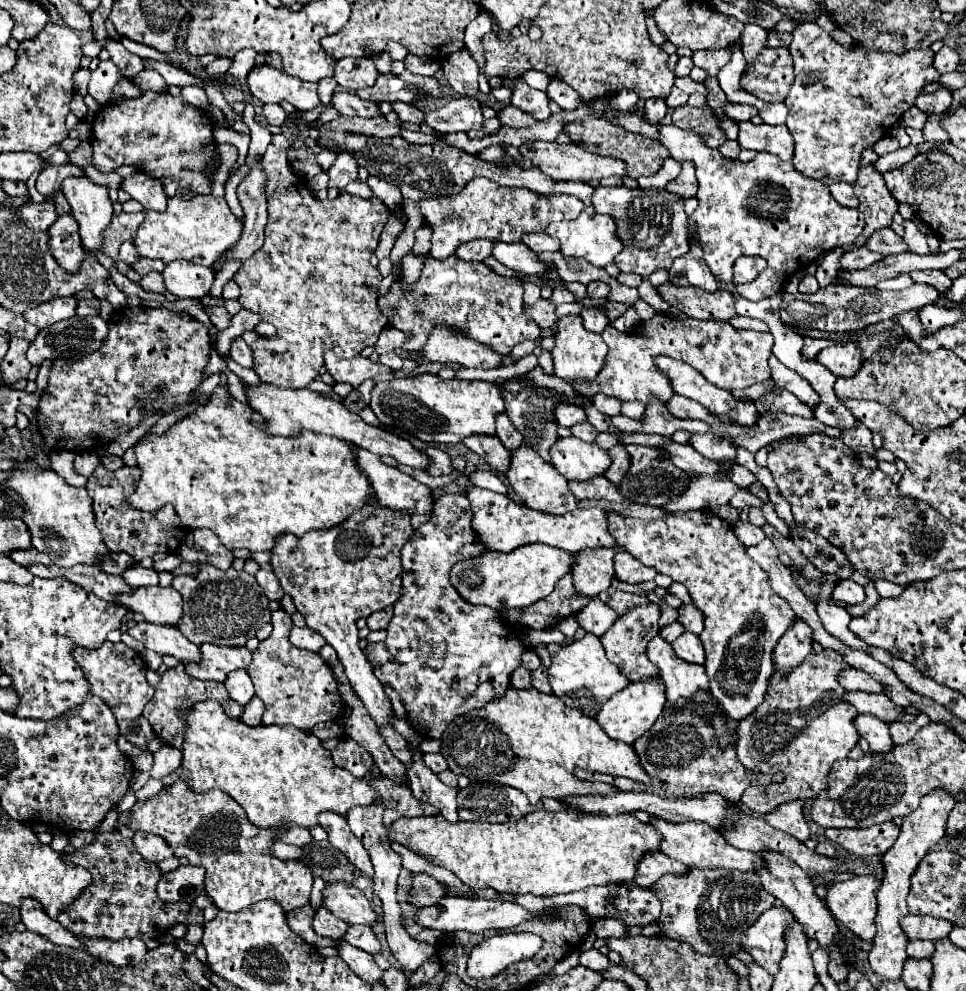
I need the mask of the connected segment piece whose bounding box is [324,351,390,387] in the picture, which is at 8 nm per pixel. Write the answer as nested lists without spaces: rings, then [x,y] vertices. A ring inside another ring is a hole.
[[[332,351],[324,353],[324,367],[336,379],[336,383],[350,383],[352,387],[358,387],[364,379],[372,379],[378,373],[390,371],[386,365],[372,363],[366,357],[358,355],[354,359],[340,359]]]

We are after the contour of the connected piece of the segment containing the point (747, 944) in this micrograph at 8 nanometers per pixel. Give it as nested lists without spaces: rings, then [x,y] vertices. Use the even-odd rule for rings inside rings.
[[[772,907],[762,913],[742,937],[742,949],[750,953],[758,965],[768,969],[770,975],[778,973],[778,961],[782,959],[782,949],[786,949],[782,933],[790,921],[794,921],[794,917],[788,909]]]

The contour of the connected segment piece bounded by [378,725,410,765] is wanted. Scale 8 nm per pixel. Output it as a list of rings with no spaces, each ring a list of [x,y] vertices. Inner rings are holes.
[[[390,725],[378,727],[378,731],[380,731],[380,735],[384,737],[388,749],[394,753],[394,757],[398,757],[398,759],[406,765],[406,761],[410,761],[410,749],[408,749],[406,739],[404,739],[400,733],[396,733]]]

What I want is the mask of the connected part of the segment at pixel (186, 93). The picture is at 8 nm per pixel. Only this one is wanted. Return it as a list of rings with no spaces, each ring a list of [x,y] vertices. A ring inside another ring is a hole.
[[[184,86],[181,89],[181,95],[190,105],[194,105],[194,107],[198,107],[198,109],[206,109],[206,107],[208,107],[208,97],[206,97],[206,93],[204,93],[201,87]]]

